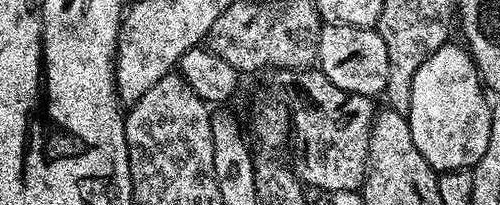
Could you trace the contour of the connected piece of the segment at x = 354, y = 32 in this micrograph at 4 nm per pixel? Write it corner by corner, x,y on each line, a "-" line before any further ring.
325,23
319,33
316,66
332,83
339,85
339,89
377,97
384,92
389,76
387,45
383,45
383,37
372,27

